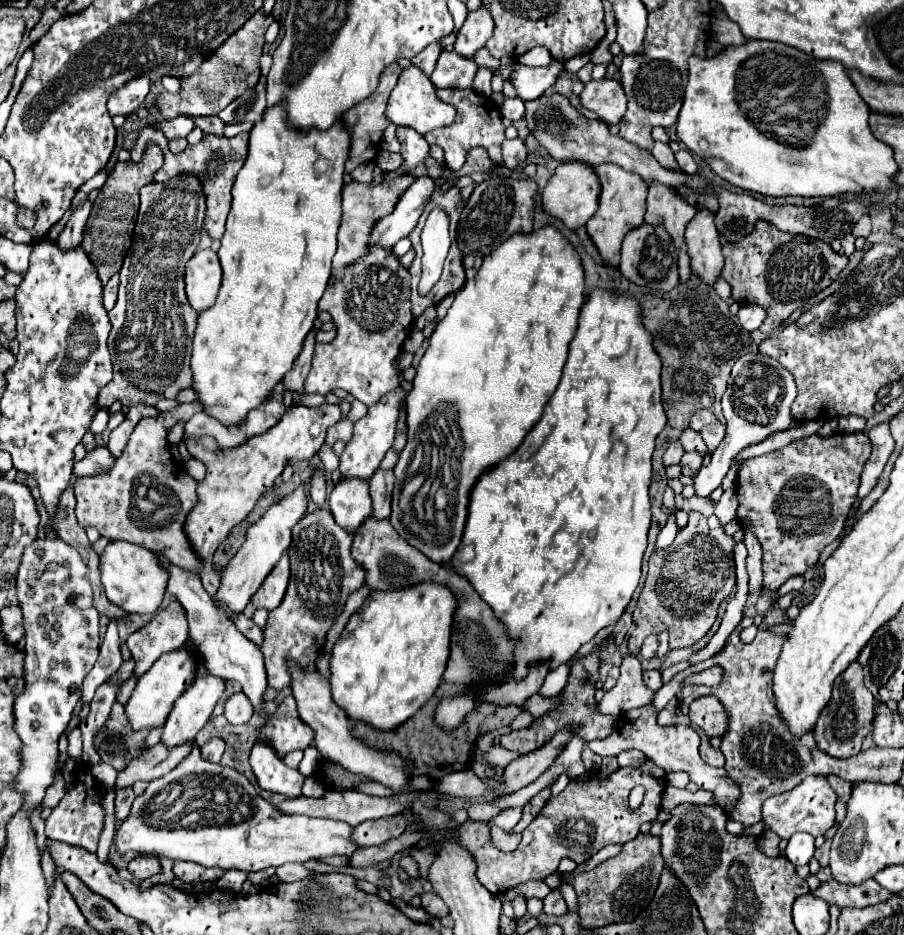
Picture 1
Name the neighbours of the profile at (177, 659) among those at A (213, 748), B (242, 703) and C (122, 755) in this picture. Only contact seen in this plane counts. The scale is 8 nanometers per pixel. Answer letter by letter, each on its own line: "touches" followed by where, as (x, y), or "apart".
A: apart
B: apart
C: touches (129, 722)

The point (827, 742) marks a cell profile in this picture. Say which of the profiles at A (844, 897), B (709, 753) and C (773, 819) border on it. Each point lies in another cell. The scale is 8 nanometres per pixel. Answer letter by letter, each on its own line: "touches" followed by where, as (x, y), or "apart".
A: apart
B: apart
C: apart

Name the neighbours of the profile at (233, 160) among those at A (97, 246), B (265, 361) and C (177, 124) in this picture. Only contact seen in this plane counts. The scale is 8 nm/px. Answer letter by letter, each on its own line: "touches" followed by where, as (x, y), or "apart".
A: touches (144, 152)
B: touches (233, 184)
C: touches (160, 132)

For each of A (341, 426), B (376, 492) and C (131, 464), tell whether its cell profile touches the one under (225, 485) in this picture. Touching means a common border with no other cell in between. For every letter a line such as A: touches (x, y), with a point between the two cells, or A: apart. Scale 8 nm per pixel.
A: touches (329, 427)
B: apart
C: touches (186, 535)

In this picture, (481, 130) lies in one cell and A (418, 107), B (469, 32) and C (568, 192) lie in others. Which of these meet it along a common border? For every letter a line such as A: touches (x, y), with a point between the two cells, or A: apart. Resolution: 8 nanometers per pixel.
A: touches (445, 103)
B: apart
C: apart

